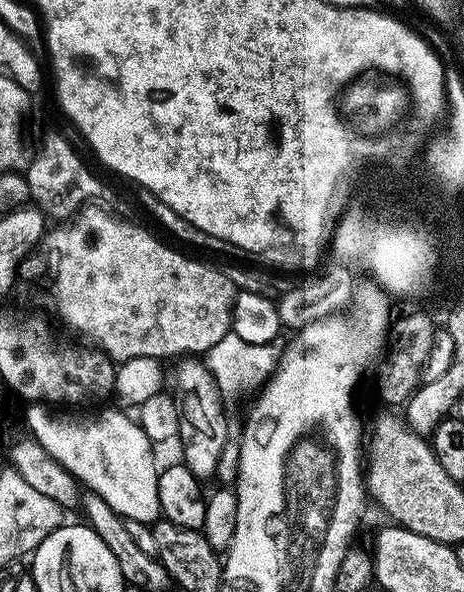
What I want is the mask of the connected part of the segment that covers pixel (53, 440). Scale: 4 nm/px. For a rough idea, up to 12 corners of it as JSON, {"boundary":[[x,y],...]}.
{"boundary":[[30,403],[28,435],[92,495],[161,516],[155,445],[121,412]]}

